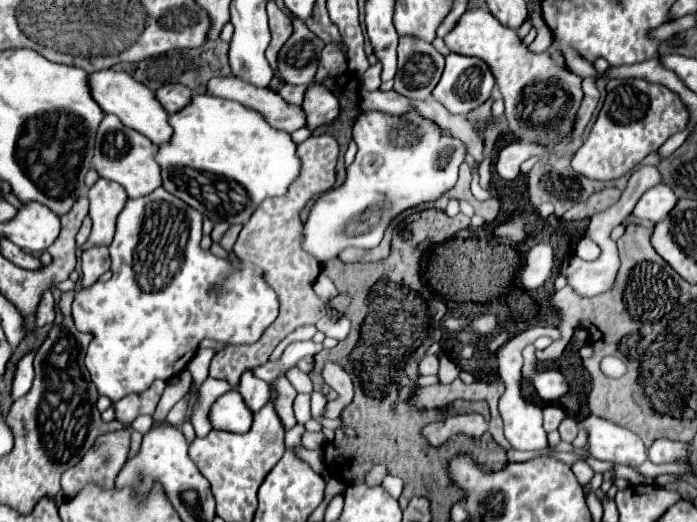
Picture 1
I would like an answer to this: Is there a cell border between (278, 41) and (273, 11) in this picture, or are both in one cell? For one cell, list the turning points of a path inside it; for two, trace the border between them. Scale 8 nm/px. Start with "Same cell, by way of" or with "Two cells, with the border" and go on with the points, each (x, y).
Same cell, by way of (281, 26)

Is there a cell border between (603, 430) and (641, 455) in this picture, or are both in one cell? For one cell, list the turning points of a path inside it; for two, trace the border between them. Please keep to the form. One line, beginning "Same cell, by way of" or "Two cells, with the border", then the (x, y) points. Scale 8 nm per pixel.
Same cell, by way of (614, 440)

